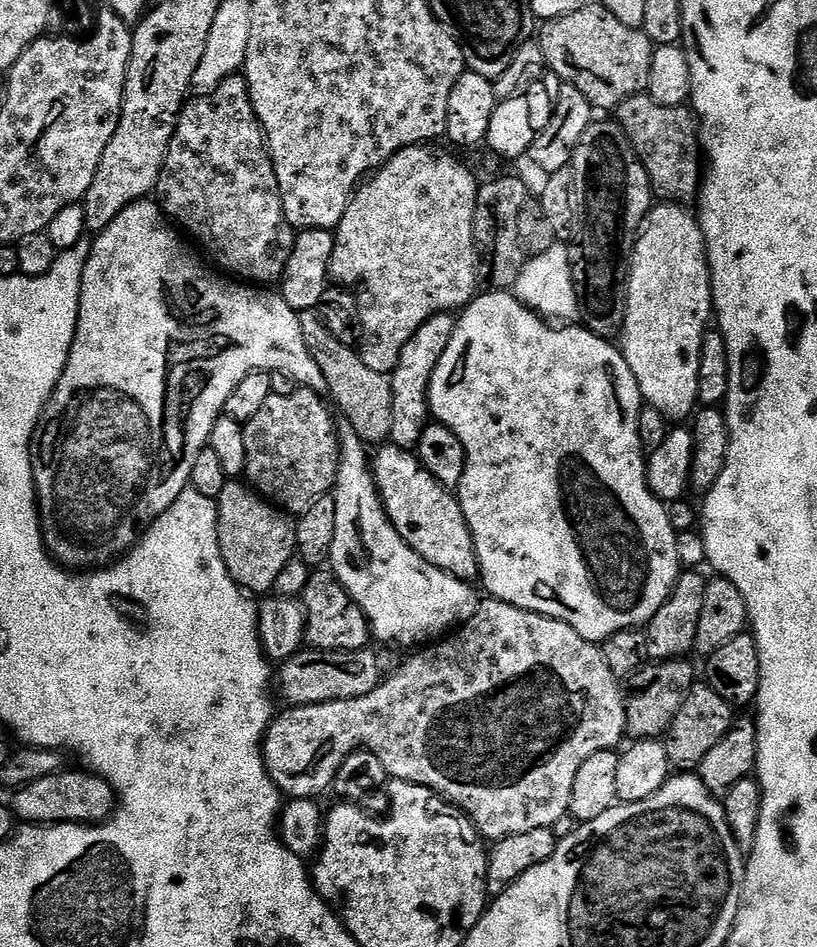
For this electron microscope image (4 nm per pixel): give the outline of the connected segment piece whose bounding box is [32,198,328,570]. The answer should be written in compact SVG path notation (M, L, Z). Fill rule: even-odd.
M145 198L126 206L126 210L122 210L122 214L118 214L118 218L114 218L114 222L110 222L110 226L106 226L106 230L99 232L91 241L88 250L88 261L82 270L80 283L78 326L70 358L32 436L32 473L40 505L44 545L48 548L48 555L69 570L100 570L119 560L136 545L157 518L174 506L178 494L182 494L190 485L190 470L194 470L198 454L203 448L209 447L208 439L214 430L214 422L223 413L226 398L234 394L238 382L242 382L246 374L281 372L294 378L301 388L310 388L321 394L328 390L326 378L322 378L322 370L318 370L318 362L314 362L314 358L310 358L310 350L306 350L306 338L302 338L299 315L285 302L283 295L279 291L265 290L248 282L237 282L213 270L207 263L204 265L180 241L179 235L181 233L170 223L159 203L155 199Z

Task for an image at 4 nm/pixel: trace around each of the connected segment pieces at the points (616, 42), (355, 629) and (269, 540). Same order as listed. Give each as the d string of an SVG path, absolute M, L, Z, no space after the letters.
M589 2L589 4L582 10L574 10L574 14L566 14L562 18L554 18L553 20L547 21L547 23L539 29L538 41L541 52L544 55L544 63L550 69L550 72L553 72L556 76L561 76L559 79L563 81L563 83L573 84L575 88L582 90L582 94L586 94L586 98L592 104L593 109L600 110L600 108L608 108L608 110L614 110L626 98L639 96L645 91L645 89L647 89L648 79L650 78L652 49L654 47L652 39L649 38L643 30L626 26L626 22L618 22L618 18L614 18L614 14L610 14L610 10L606 10L603 3Z
M316 570L311 573L309 581L306 582L306 586L302 593L302 603L304 605L304 639L306 641L307 647L309 649L315 650L317 652L357 652L360 648L368 648L372 639L372 628L368 625L368 619L366 614L362 614L362 610L357 606L353 600L350 598L350 594L346 591L340 584L340 579L336 577L335 572L331 570Z
M230 480L217 500L216 525L219 528L219 549L222 550L223 561L236 584L251 595L269 593L284 566L297 553L295 521L249 485Z

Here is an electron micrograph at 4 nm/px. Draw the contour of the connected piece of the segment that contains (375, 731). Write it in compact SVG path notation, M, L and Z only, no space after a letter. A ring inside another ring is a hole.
M484 598L477 603L475 614L463 624L459 631L417 652L420 653L410 657L389 680L388 677L381 679L380 684L374 690L370 690L370 694L362 694L362 698L288 706L283 709L285 712L281 716L279 713L273 719L268 725L268 732L264 735L262 745L264 765L268 776L280 787L285 797L293 800L307 800L319 797L319 792L324 792L327 788L329 791L333 787L344 759L351 752L363 750L372 752L374 758L378 758L378 762L386 766L391 779L405 780L411 784L421 784L432 789L437 796L447 800L449 804L467 816L476 825L481 836L495 842L514 834L526 834L526 830L552 828L558 818L569 815L571 791L574 790L574 780L578 775L579 767L592 754L619 749L620 739L625 739L625 693L622 688L620 692L621 681L610 670L610 666L606 666L603 651L597 645L578 635L566 622L543 616L537 612L515 608L501 600Z

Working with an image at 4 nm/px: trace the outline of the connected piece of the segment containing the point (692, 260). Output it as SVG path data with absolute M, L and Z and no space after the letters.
M660 202L649 212L647 221L636 238L636 246L632 250L632 259L628 266L628 305L626 306L626 318L624 319L624 331L622 333L622 351L634 378L640 387L640 395L644 404L654 406L654 410L662 410L662 414L672 422L684 422L697 411L698 408L698 362L702 350L702 338L706 331L704 323L711 321L714 316L712 306L712 276L708 273L708 258L704 250L704 235L700 229L699 219L692 216L683 204L669 204Z

